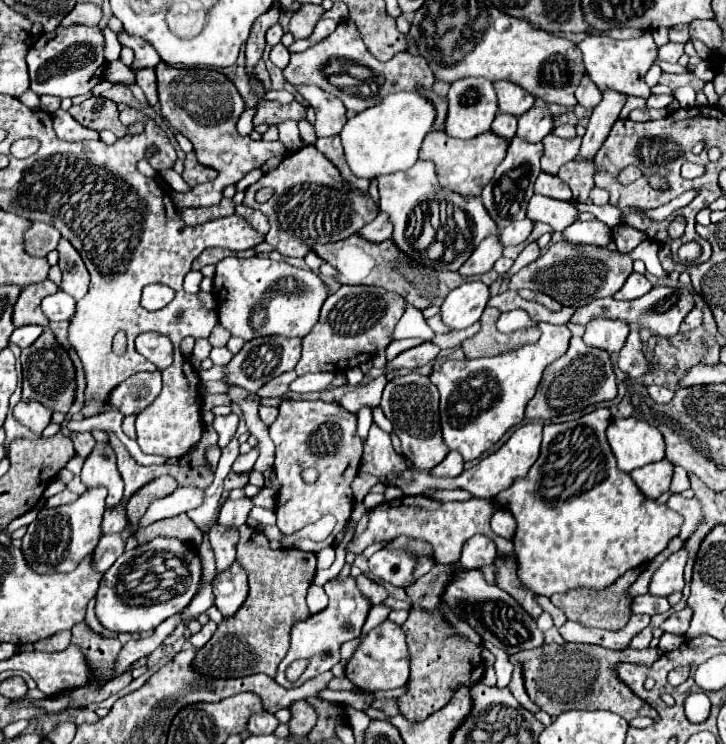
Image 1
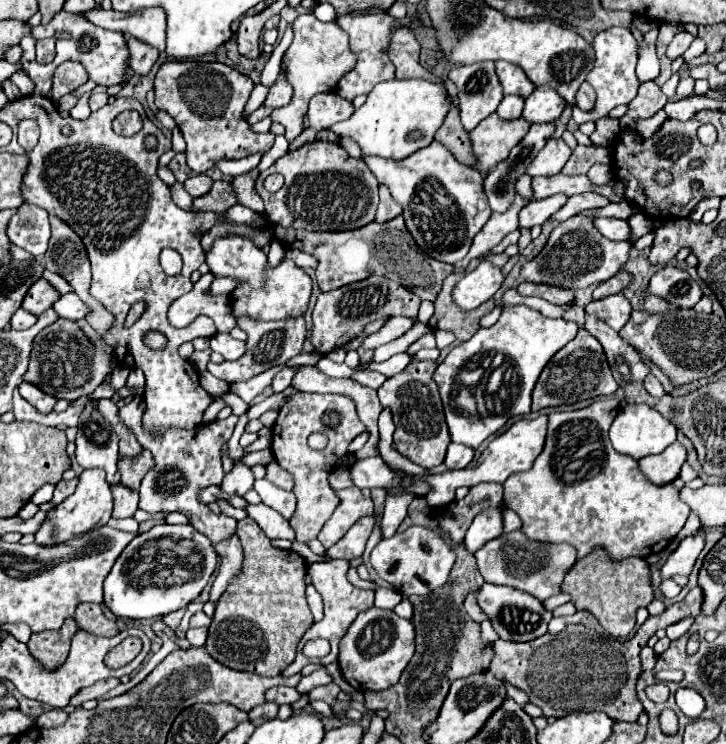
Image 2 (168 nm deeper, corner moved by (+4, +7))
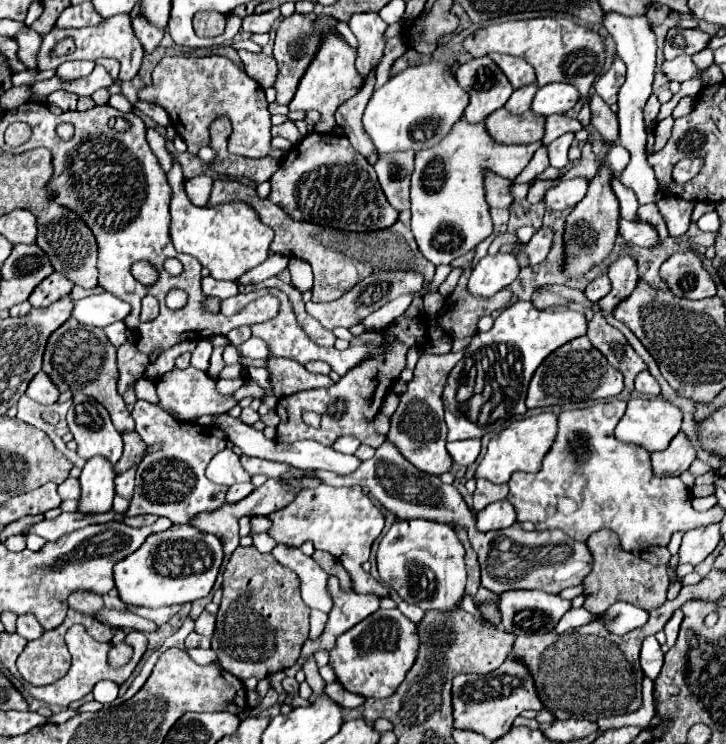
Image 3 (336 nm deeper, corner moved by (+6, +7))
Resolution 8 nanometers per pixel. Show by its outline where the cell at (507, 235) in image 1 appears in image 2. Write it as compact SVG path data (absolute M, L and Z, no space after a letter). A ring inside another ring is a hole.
M549 196L543 200L531 200L521 212L519 212L519 226L525 228L533 228L537 224L547 222L565 202L569 200L569 196Z

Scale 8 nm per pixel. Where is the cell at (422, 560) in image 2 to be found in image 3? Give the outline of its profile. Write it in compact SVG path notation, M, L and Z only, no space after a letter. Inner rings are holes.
M403 520L395 522L389 532L381 538L379 548L377 548L377 570L381 576L381 582L389 588L393 588L405 602L417 604L423 610L451 610L459 600L463 598L465 590L465 548L455 536L453 528L447 524L437 524L433 520Z

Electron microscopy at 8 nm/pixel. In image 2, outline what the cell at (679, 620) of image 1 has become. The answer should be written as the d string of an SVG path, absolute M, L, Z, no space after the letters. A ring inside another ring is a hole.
M695 586L681 602L667 606L659 616L649 616L649 620L635 632L633 638L627 638L619 644L621 654L617 654L617 640L613 636L597 634L595 630L583 626L571 626L559 634L545 634L531 642L505 642L497 640L495 656L488 671L498 680L507 680L521 688L535 706L543 710L547 718L561 718L569 712L583 710L593 712L601 710L607 714L617 714L613 720L635 722L643 712L643 706L635 694L635 684L641 674L639 652L647 640L661 628L667 628L685 616L701 614L703 592ZM623 656L623 664L621 664Z

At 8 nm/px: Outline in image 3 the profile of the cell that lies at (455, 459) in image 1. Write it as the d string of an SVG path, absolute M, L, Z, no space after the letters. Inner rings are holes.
M461 440L461 442L447 442L447 452L451 454L453 462L469 466L477 460L481 450L481 440Z

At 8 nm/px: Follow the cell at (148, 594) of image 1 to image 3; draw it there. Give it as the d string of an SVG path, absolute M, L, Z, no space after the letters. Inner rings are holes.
M173 524L169 530L149 534L141 548L115 564L115 588L125 606L161 608L187 604L211 592L221 562L223 550L215 536L191 524Z

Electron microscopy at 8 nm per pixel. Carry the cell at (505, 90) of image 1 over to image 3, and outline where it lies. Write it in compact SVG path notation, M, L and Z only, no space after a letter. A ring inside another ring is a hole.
M491 54L489 58L503 70L503 74L507 76L507 80L515 90L535 84L535 72L525 60L517 56L507 56L507 54Z

